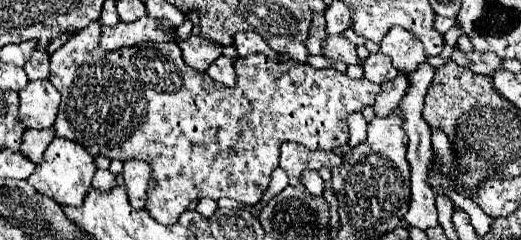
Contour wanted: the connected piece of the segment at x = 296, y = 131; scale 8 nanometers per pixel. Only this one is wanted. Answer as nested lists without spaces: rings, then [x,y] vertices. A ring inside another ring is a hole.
[[[90,22],[86,28],[82,28],[76,36],[72,36],[62,48],[58,48],[52,56],[50,56],[50,82],[58,88],[58,92],[62,94],[62,104],[60,104],[60,112],[58,118],[54,122],[54,130],[56,136],[74,140],[78,144],[82,144],[86,150],[90,150],[94,156],[104,154],[110,160],[144,160],[152,166],[152,174],[156,178],[156,186],[150,188],[150,196],[146,202],[146,210],[160,222],[160,224],[174,224],[178,220],[178,216],[186,210],[186,206],[192,200],[200,200],[200,198],[232,198],[240,204],[256,204],[262,194],[266,192],[268,184],[270,184],[270,174],[272,170],[278,166],[278,156],[280,156],[280,144],[282,142],[296,142],[305,146],[305,139],[308,138],[308,148],[310,150],[334,150],[340,148],[348,142],[348,126],[346,126],[346,116],[354,110],[362,110],[366,104],[374,104],[374,98],[380,90],[378,84],[368,82],[366,78],[362,80],[350,80],[346,73],[341,73],[333,68],[316,69],[310,64],[298,64],[292,62],[290,58],[286,58],[286,54],[282,54],[282,62],[270,62],[270,58],[262,58],[262,54],[250,54],[246,58],[238,58],[236,60],[236,86],[226,88],[218,82],[214,82],[206,72],[198,72],[190,66],[186,66],[184,58],[182,58],[182,50],[178,48],[176,42],[168,42],[168,44],[142,44],[142,46],[126,46],[122,50],[102,50],[98,46],[98,34],[102,34],[102,22]]]

